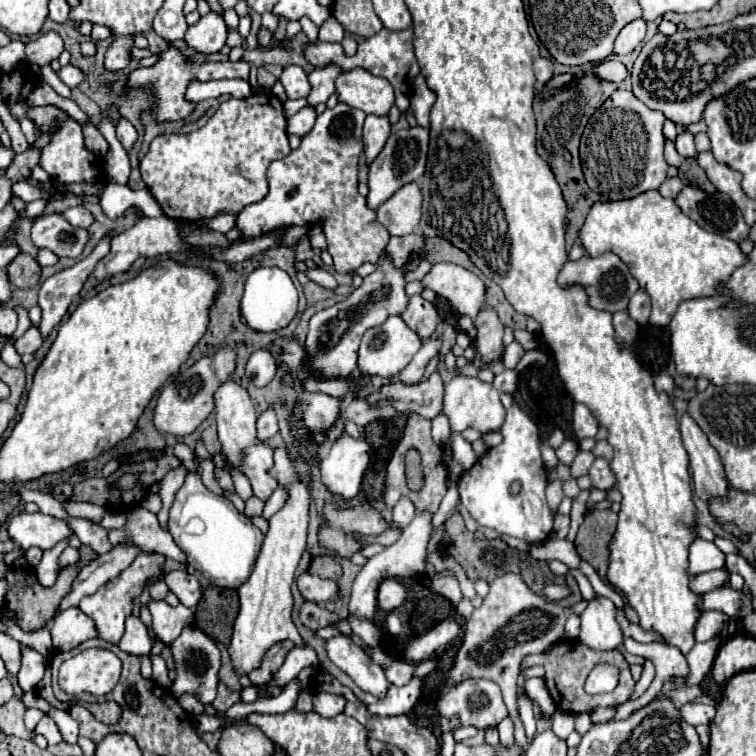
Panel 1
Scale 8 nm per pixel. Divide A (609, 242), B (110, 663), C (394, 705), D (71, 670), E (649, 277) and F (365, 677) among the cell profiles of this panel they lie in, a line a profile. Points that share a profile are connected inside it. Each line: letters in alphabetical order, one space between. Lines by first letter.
A E
B D
C
F

